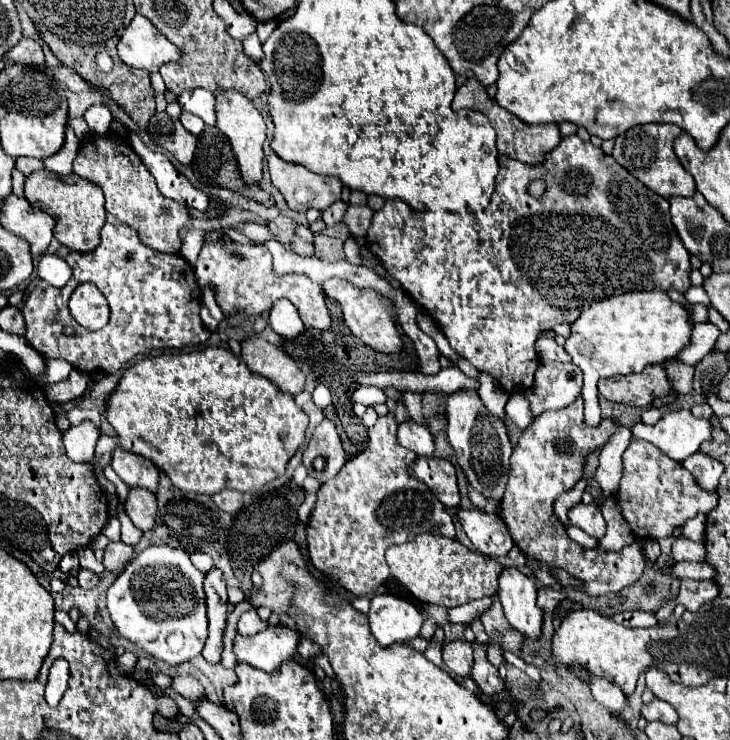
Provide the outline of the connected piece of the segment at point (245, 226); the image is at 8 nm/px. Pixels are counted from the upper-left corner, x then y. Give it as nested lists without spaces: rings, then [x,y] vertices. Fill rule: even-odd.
[[[239,222],[237,226],[233,226],[233,230],[236,230],[239,234],[249,236],[251,240],[255,240],[259,244],[273,238],[273,234],[269,232],[269,228],[265,224],[257,224],[257,222]]]

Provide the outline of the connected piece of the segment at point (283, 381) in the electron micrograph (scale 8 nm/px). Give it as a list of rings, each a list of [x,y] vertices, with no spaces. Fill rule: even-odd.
[[[245,338],[241,342],[241,358],[249,370],[269,378],[283,392],[295,396],[305,386],[305,374],[301,368],[285,352],[263,338]]]

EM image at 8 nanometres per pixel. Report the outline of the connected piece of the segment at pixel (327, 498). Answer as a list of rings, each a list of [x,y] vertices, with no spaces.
[[[389,398],[387,408],[389,414],[379,416],[375,426],[369,428],[367,448],[357,456],[349,458],[347,464],[341,468],[341,472],[321,486],[321,490],[317,492],[315,510],[307,524],[307,548],[313,566],[321,570],[325,576],[335,578],[341,586],[345,586],[345,590],[357,596],[373,594],[391,576],[389,564],[385,560],[385,550],[391,544],[405,544],[423,532],[455,540],[455,524],[453,518],[447,514],[447,508],[427,488],[427,484],[409,474],[409,466],[417,460],[417,454],[403,448],[397,442],[397,428],[399,428],[399,422],[395,420],[397,402]]]

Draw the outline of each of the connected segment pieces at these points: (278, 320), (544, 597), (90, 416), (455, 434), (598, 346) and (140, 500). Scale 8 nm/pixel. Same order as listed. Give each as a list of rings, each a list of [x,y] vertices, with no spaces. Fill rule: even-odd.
[[[277,300],[273,304],[273,310],[271,310],[271,316],[269,316],[269,322],[271,322],[271,328],[283,336],[283,338],[295,338],[299,332],[303,332],[303,322],[297,314],[297,308],[291,306],[289,300]]]
[[[541,588],[537,594],[537,606],[541,610],[553,610],[561,600],[565,598],[565,590],[555,590],[555,588]]]
[[[73,408],[73,410],[67,410],[65,416],[67,416],[69,424],[73,424],[73,426],[81,424],[83,420],[91,420],[93,424],[97,424],[97,428],[101,428],[99,426],[99,412],[97,410],[79,410],[79,408]]]
[[[457,390],[447,396],[447,436],[469,484],[483,496],[501,500],[507,484],[507,468],[513,446],[507,440],[503,422],[487,412],[477,390]]]
[[[663,290],[611,296],[585,310],[573,322],[571,336],[565,342],[565,350],[573,358],[573,364],[577,364],[585,376],[581,394],[585,400],[585,422],[601,422],[601,410],[597,406],[599,378],[641,372],[647,364],[663,364],[675,358],[689,342],[689,312],[683,304],[673,302]]]
[[[129,488],[125,510],[137,528],[141,528],[143,532],[151,530],[151,526],[155,524],[155,514],[157,514],[155,494],[145,488]]]

